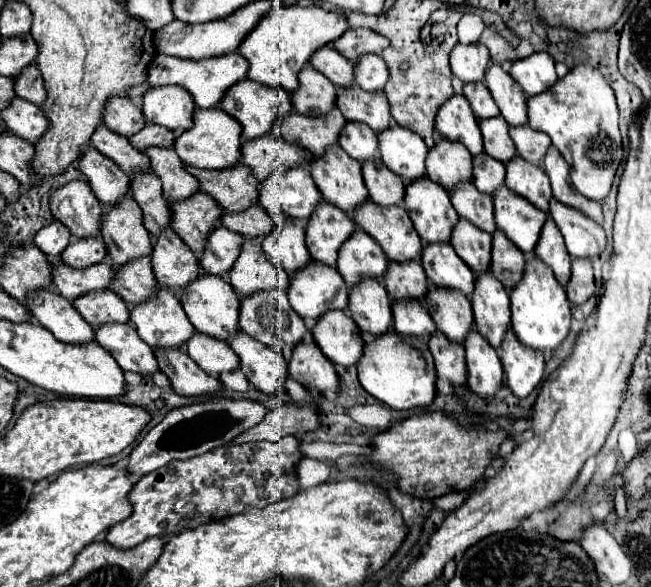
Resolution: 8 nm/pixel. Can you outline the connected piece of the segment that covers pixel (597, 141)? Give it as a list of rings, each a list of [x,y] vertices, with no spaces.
[[[589,64],[571,68],[555,86],[527,100],[527,114],[529,126],[545,132],[569,162],[573,186],[591,200],[603,200],[611,190],[611,182],[623,158],[617,102],[603,74]]]

